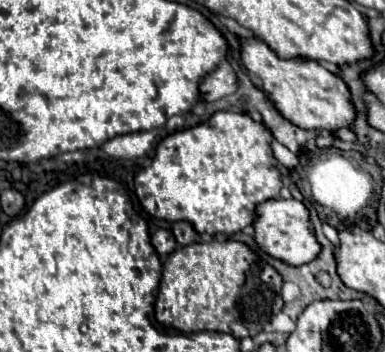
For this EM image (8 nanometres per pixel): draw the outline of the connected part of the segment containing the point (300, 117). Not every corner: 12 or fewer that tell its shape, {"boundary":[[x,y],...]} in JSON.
{"boundary":[[240,39],[240,61],[300,129],[354,119],[344,81],[312,59]]}

